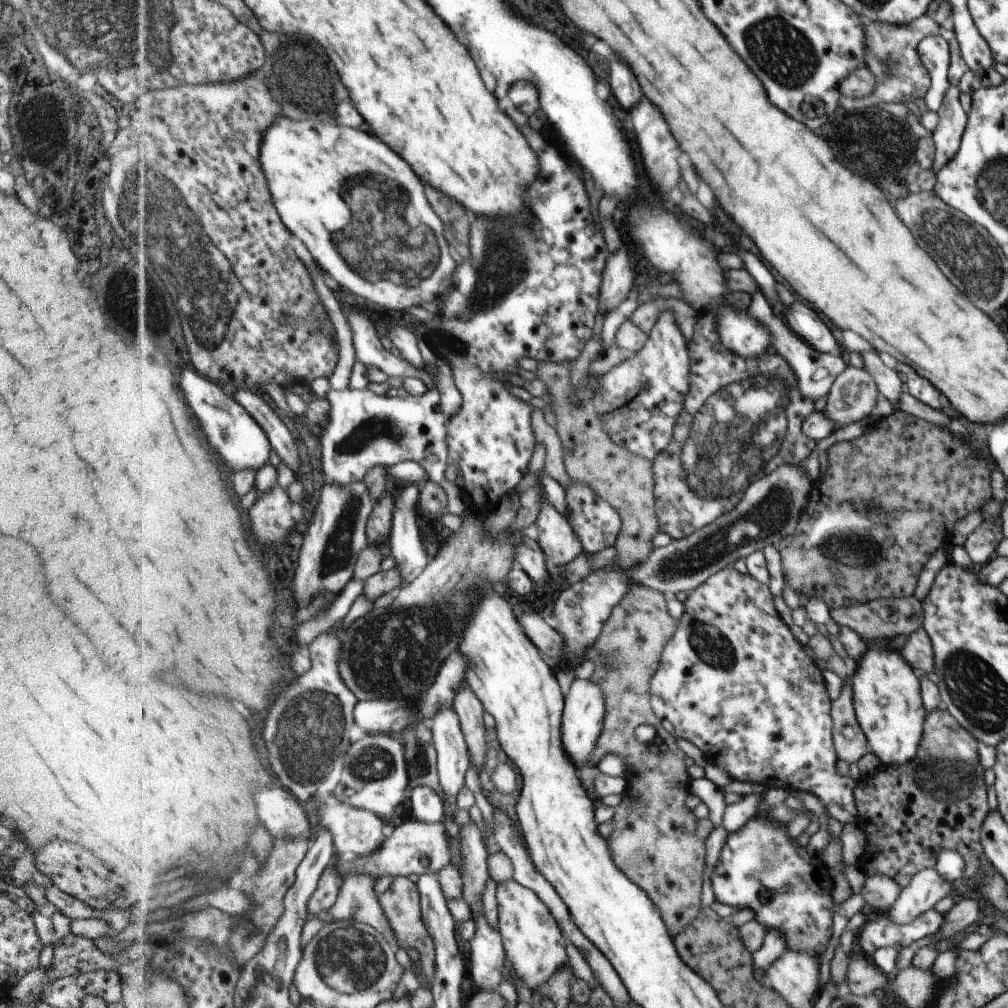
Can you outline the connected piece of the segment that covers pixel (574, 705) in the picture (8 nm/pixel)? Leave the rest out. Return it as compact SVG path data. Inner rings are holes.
M575 679L566 696L564 710L564 747L569 750L572 761L580 768L593 754L595 744L603 732L603 720L607 717L606 694L602 686L593 679Z

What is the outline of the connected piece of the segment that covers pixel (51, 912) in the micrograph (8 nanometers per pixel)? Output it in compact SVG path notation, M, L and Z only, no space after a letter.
M51 903L35 907L32 919L37 928L38 939L43 947L51 947L52 944L71 933L71 921L61 914Z

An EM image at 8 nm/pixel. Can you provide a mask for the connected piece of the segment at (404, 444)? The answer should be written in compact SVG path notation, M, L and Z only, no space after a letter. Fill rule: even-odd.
M436 379L436 388L429 389L425 394L421 396L413 396L411 394L407 394L404 398L400 397L391 397L391 396L381 396L370 392L369 390L357 390L357 389L342 389L340 391L336 391L331 389L328 394L328 399L331 401L331 410L330 410L330 423L327 428L323 430L321 433L320 441L322 446L322 459L321 466L323 468L323 472L325 472L325 478L330 482L337 483L340 485L350 485L354 482L363 481L366 477L366 474L377 465L385 465L386 467L392 467L393 465L405 462L405 461L413 461L419 462L421 466L425 467L425 470L429 473L430 480L435 481L437 484L443 485L445 480L445 470L447 470L447 465L451 463L453 460L450 454L450 446L447 442L447 433L448 433L448 419L447 416L442 409L442 396L438 389L438 379Z

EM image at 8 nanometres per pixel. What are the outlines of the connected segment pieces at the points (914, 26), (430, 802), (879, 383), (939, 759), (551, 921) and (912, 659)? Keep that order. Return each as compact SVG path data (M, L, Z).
M924 15L909 25L892 25L881 21L862 21L864 21L866 34L865 68L869 69L869 72L873 74L875 88L868 97L863 97L863 100L855 100L855 102L859 102L857 106L863 106L867 110L867 108L875 108L879 102L903 103L907 102L907 100L923 98L930 87L930 76L920 61L916 46L922 38L930 37L931 35L939 35L947 41L949 51L947 80L951 86L957 87L961 76L968 71L968 66L959 54L954 32L937 26L929 15Z
M429 785L411 790L407 817L424 823L436 823L444 819L446 808L441 792Z
M873 350L859 354L862 360L862 368L873 379L879 397L885 397L892 408L897 409L894 404L898 394L903 390L903 384L899 382L899 376L895 374L895 370L889 370Z
M944 707L929 713L921 737L921 750L916 750L915 758L898 767L882 766L865 780L858 778L854 795L856 818L861 820L862 832L867 838L867 847L857 860L857 867L865 877L885 875L902 888L916 873L937 866L937 862L941 862L941 850L955 850L961 856L964 864L961 878L973 876L982 854L980 826L990 809L985 800L983 770L981 764L977 764L977 744Z
M514 878L497 886L498 926L502 934L506 958L517 977L535 992L553 975L569 964L568 939L545 901L529 887Z
M923 627L917 628L908 635L909 640L905 642L899 654L919 672L934 672L934 654L931 641Z

